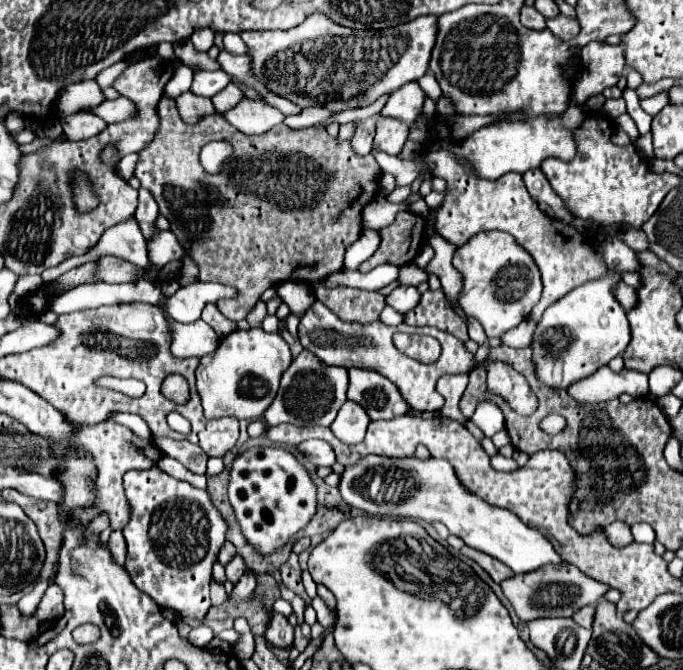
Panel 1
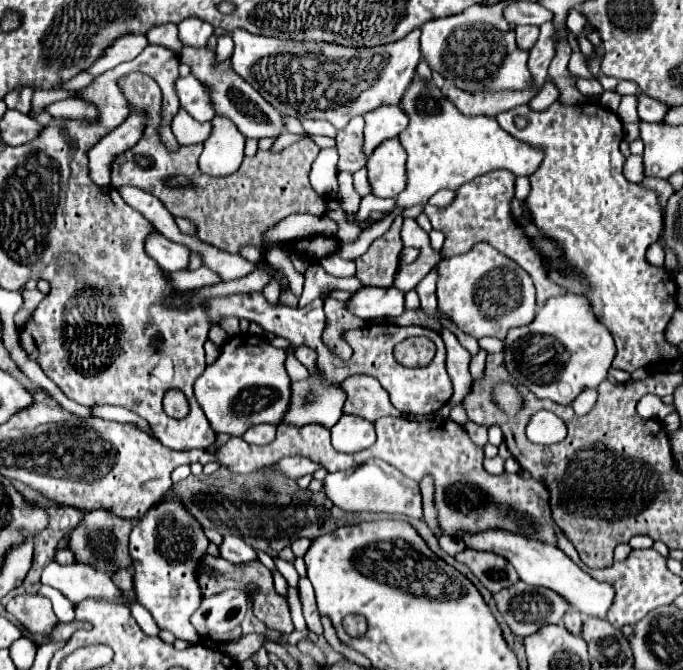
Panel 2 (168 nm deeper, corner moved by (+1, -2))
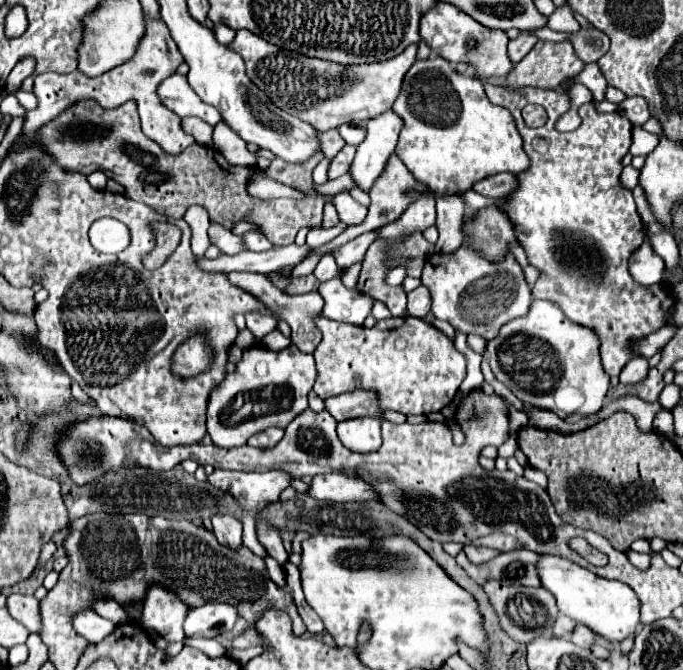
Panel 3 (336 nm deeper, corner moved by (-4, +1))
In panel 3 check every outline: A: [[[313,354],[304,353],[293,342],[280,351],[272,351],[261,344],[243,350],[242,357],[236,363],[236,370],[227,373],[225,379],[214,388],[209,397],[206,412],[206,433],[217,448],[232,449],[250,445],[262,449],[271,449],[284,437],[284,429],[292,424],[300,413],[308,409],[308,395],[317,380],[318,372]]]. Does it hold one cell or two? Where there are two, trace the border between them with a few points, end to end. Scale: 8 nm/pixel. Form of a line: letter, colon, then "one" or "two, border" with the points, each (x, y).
A: two, border (283, 430), (277, 427), (262, 429), (257, 431), (247, 443)

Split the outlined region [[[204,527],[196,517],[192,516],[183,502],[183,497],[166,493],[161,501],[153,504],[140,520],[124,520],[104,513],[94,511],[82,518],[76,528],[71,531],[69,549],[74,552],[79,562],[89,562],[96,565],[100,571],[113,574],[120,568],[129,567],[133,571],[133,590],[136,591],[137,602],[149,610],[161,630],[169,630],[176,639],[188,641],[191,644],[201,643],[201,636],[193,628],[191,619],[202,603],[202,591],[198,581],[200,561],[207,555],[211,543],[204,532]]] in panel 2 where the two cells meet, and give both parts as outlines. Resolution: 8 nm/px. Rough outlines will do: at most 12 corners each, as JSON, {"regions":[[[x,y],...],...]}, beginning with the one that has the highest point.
{"regions":[[[183,497],[134,522],[137,602],[161,630],[202,640],[197,570],[211,543]],[[90,512],[69,534],[79,562],[130,568],[132,520]]]}

